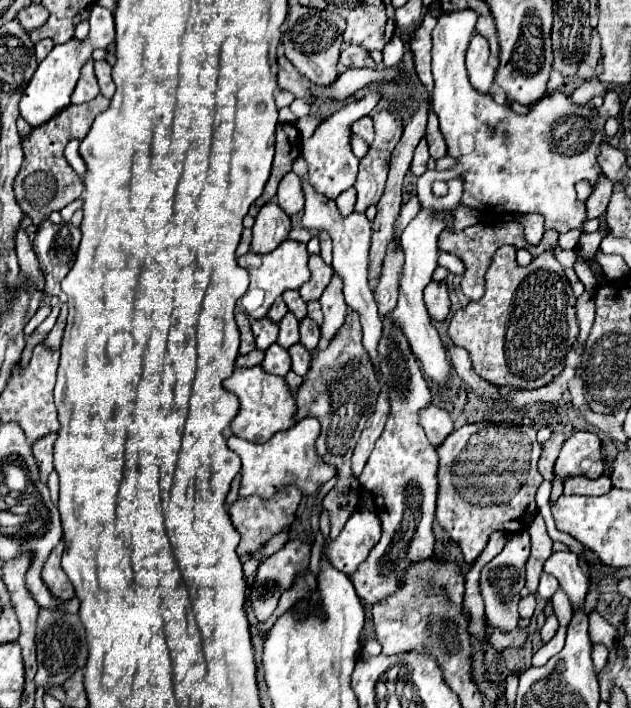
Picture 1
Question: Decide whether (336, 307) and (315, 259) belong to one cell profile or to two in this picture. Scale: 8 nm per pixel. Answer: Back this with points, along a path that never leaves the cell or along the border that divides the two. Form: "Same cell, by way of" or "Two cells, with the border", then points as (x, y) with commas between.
Two cells, with the border (319, 299), (319, 297), (324, 293), (324, 290), (328, 287), (331, 277), (335, 273)

